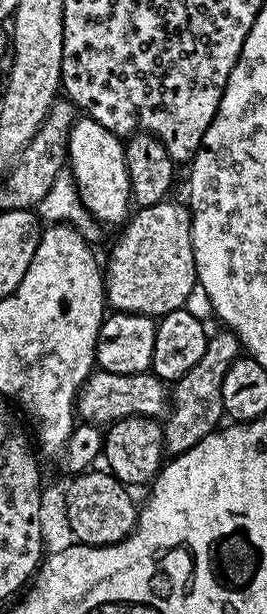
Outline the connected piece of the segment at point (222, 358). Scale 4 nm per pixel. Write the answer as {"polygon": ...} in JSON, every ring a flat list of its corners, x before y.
{"polygon":[[221,329,209,336,204,357,184,373,184,377,176,380,172,387,172,406,164,419,164,443,171,456,183,455,192,445,196,445,204,437,216,430,223,422,222,390,224,376,228,369,240,358,240,344,234,332]]}

